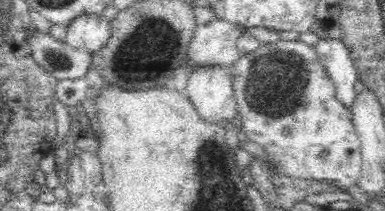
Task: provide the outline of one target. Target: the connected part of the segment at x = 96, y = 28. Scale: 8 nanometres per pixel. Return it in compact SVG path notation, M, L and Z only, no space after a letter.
M104 16L81 17L67 29L66 45L80 53L97 56L108 45L111 23Z

